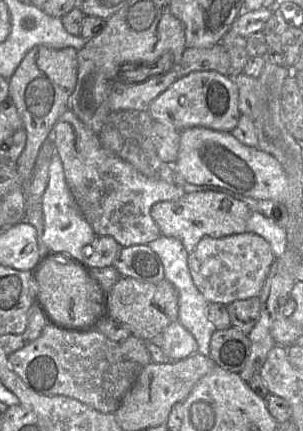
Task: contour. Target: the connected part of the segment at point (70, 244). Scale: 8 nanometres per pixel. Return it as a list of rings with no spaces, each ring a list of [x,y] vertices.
[[[56,154],[49,165],[48,183],[42,195],[42,211],[44,219],[42,242],[44,247],[57,251],[72,260],[83,260],[83,247],[90,245],[97,235],[74,200],[66,183],[61,159]]]

